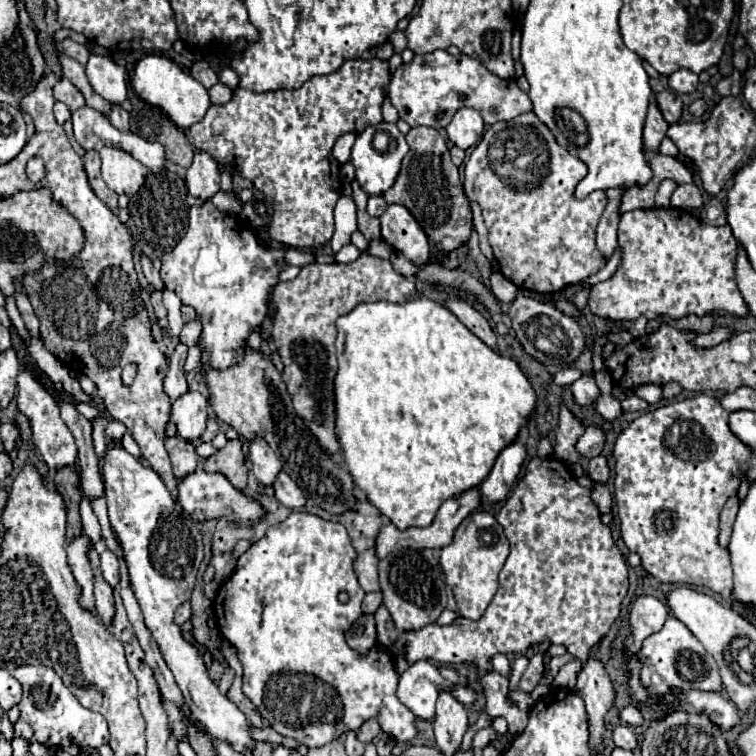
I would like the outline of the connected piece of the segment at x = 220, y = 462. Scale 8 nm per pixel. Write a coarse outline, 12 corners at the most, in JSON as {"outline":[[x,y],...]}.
{"outline":[[228,441],[204,463],[238,491],[246,489],[248,467],[242,441]]}

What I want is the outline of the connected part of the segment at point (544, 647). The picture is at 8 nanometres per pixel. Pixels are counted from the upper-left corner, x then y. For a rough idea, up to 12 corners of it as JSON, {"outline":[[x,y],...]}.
{"outline":[[550,641],[538,647],[522,673],[520,691],[530,693],[544,671]]}

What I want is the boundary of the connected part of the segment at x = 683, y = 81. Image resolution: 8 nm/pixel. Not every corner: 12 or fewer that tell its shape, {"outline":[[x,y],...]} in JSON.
{"outline":[[680,69],[668,77],[678,95],[698,87],[698,75]]}

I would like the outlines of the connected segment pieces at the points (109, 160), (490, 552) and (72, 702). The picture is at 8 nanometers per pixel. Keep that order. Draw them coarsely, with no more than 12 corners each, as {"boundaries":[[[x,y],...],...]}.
{"boundaries":[[[102,147],[102,177],[134,195],[148,169],[114,147]],[[476,511],[440,553],[462,617],[478,621],[510,543]],[[54,669],[12,671],[34,741],[100,747],[106,719],[78,703]]]}

